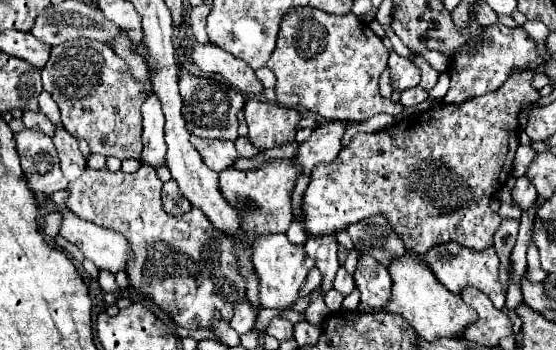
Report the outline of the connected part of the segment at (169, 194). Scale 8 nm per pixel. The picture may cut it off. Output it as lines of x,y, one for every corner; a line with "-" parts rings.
169,180
169,182
163,184
161,198
163,198
163,208
167,210
167,214
181,216
181,214
185,214
185,212
191,210
189,200
179,192
179,186
173,180

